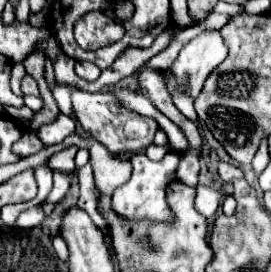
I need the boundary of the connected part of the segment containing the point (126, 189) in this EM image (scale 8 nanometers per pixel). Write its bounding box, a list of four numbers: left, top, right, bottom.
[112,153,176,221]

